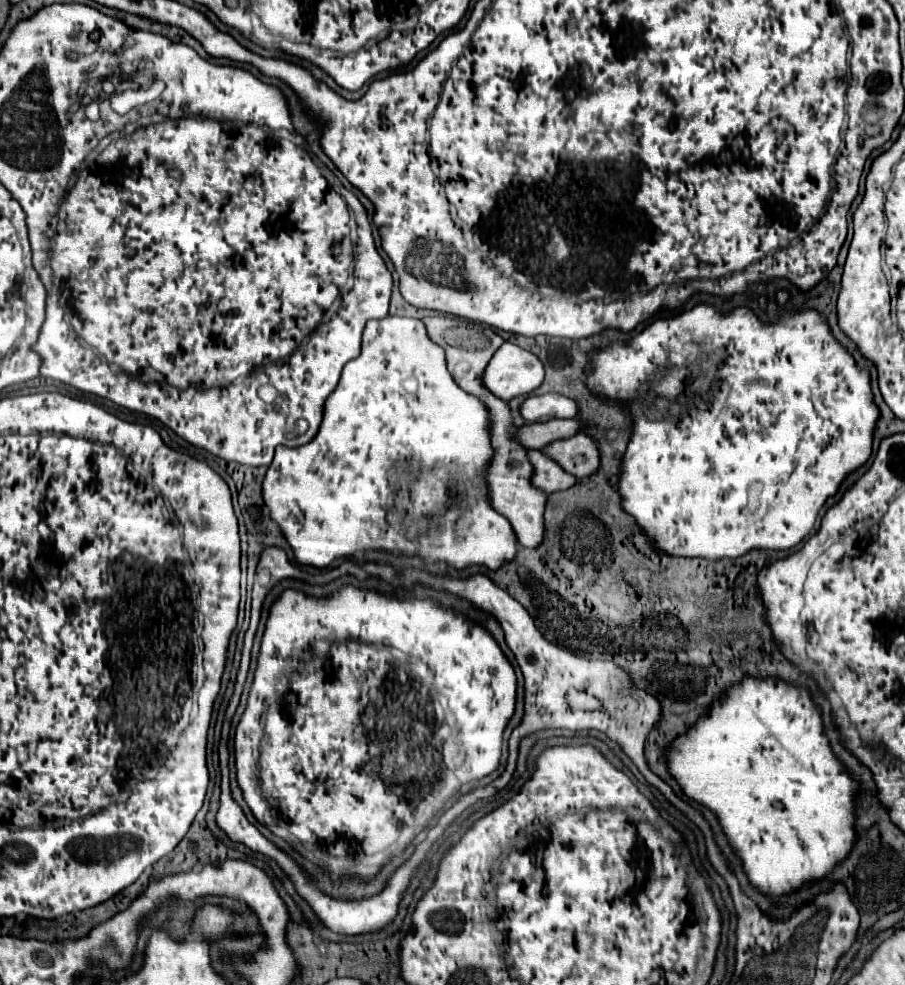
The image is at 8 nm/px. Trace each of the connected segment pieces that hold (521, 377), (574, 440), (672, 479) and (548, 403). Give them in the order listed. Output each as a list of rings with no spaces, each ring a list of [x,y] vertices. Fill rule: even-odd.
[[[504,342],[484,370],[484,384],[498,398],[512,400],[534,392],[544,382],[540,358],[516,344]]]
[[[584,432],[552,442],[544,448],[544,452],[576,478],[588,478],[600,466],[598,442]]]
[[[700,304],[700,306],[694,306],[694,308],[692,308],[692,310],[688,310],[688,312],[682,312],[682,314],[680,314],[680,316],[674,316],[674,318],[668,318],[668,320],[666,320],[666,318],[660,318],[660,320],[654,320],[654,322],[652,322],[652,324],[648,324],[648,326],[646,326],[646,328],[644,328],[644,330],[642,330],[642,332],[640,332],[640,334],[638,334],[638,336],[636,336],[636,338],[634,338],[634,340],[632,340],[632,342],[630,342],[630,344],[622,344],[622,342],[616,342],[616,344],[612,344],[612,346],[608,346],[608,348],[604,348],[604,350],[598,350],[598,352],[596,352],[596,354],[594,354],[594,356],[592,356],[592,362],[590,362],[590,366],[588,366],[588,370],[586,370],[586,376],[588,376],[588,378],[586,378],[586,386],[588,386],[588,390],[590,390],[590,392],[594,392],[594,394],[600,394],[600,396],[606,396],[606,399],[612,399],[612,400],[620,400],[620,401],[625,401],[625,395],[626,395],[626,398],[628,398],[628,396],[630,396],[630,395],[636,395],[636,396],[634,396],[634,398],[633,398],[633,403],[632,403],[632,404],[628,404],[628,405],[627,405],[627,406],[628,406],[628,408],[629,408],[629,410],[630,410],[630,413],[631,413],[631,416],[632,416],[632,426],[633,426],[633,430],[632,430],[632,440],[630,440],[630,444],[628,444],[628,448],[626,448],[626,454],[624,454],[624,462],[622,462],[622,476],[620,476],[620,496],[622,496],[622,506],[624,506],[624,510],[626,510],[626,512],[628,512],[628,514],[632,514],[632,516],[634,516],[634,518],[636,518],[636,522],[638,522],[638,526],[640,526],[640,528],[642,528],[642,530],[644,530],[644,532],[646,532],[646,534],[648,534],[648,536],[650,536],[650,538],[652,538],[652,540],[654,540],[654,542],[656,542],[656,548],[658,548],[658,550],[660,550],[660,552],[666,552],[666,554],[674,554],[674,556],[702,556],[702,558],[708,558],[708,560],[718,560],[718,558],[724,558],[724,556],[728,556],[728,558],[736,558],[736,556],[740,556],[740,554],[746,554],[746,552],[748,552],[748,550],[752,550],[752,548],[770,548],[770,550],[786,550],[786,548],[792,548],[792,546],[796,546],[796,544],[798,544],[798,542],[800,542],[800,540],[802,540],[802,538],[804,538],[804,536],[806,536],[806,534],[808,534],[808,532],[810,532],[810,530],[812,530],[812,526],[814,526],[814,522],[816,522],[816,516],[818,516],[818,510],[820,510],[820,508],[822,508],[822,506],[824,506],[824,502],[826,502],[826,498],[830,498],[830,496],[834,496],[834,494],[836,494],[836,492],[838,492],[838,486],[840,486],[840,482],[842,482],[842,478],[844,478],[844,476],[846,476],[846,474],[848,474],[848,472],[854,472],[854,470],[856,470],[856,468],[858,468],[858,466],[862,466],[862,464],[864,464],[864,462],[866,462],[866,460],[868,460],[868,456],[870,456],[870,452],[872,452],[872,432],[874,432],[874,424],[876,424],[876,420],[878,420],[878,408],[876,408],[876,404],[874,404],[874,400],[872,400],[872,392],[870,392],[870,374],[868,374],[868,372],[864,372],[864,370],[858,370],[858,368],[856,368],[856,366],[854,366],[854,360],[852,360],[852,358],[848,358],[848,356],[850,356],[850,354],[848,354],[848,352],[846,352],[846,350],[844,350],[844,348],[842,348],[842,346],[840,346],[840,344],[838,344],[838,342],[836,342],[836,340],[834,340],[834,336],[832,336],[832,334],[830,334],[830,328],[828,328],[828,324],[826,324],[826,320],[824,320],[824,318],[822,318],[822,316],[820,316],[820,314],[818,314],[818,312],[816,312],[816,310],[806,310],[806,312],[796,312],[796,314],[784,314],[784,318],[782,318],[782,320],[780,320],[780,322],[776,322],[776,324],[762,324],[762,322],[760,322],[760,320],[758,320],[758,318],[756,318],[756,316],[754,316],[754,314],[752,314],[752,312],[750,312],[750,310],[748,310],[748,308],[736,308],[736,310],[732,310],[732,312],[728,312],[728,314],[720,314],[720,312],[716,312],[716,310],[714,310],[714,308],[712,308],[712,306],[706,306],[706,304]],[[720,348],[723,348],[723,349],[725,349],[725,351],[726,351],[726,352],[727,352],[727,353],[728,353],[728,357],[727,357],[727,358],[726,358],[726,359],[725,359],[725,360],[724,360],[724,361],[723,361],[723,362],[722,362],[722,364],[721,364],[721,365],[720,365],[720,367],[719,367],[719,368],[718,368],[718,370],[717,370],[717,372],[716,372],[716,375],[715,375],[715,377],[714,377],[714,386],[713,386],[713,390],[712,390],[712,392],[711,392],[711,394],[710,394],[710,396],[709,396],[709,398],[710,398],[710,406],[706,406],[706,402],[705,402],[705,400],[706,400],[706,399],[707,399],[707,396],[704,396],[704,397],[699,397],[699,398],[698,398],[698,400],[697,400],[697,401],[696,401],[696,402],[695,402],[695,403],[694,403],[694,405],[693,405],[693,407],[691,407],[691,408],[690,408],[690,409],[688,409],[688,410],[686,410],[686,416],[684,416],[684,414],[682,414],[682,417],[680,417],[680,416],[679,416],[679,415],[677,415],[677,414],[673,414],[673,413],[671,413],[671,414],[670,414],[670,415],[669,415],[669,416],[668,416],[668,412],[670,412],[670,406],[672,406],[672,404],[676,404],[676,396],[678,396],[678,394],[680,394],[680,390],[682,390],[682,380],[684,380],[684,376],[686,376],[686,368],[676,368],[676,366],[678,366],[678,367],[680,367],[680,365],[685,365],[685,366],[686,366],[686,367],[689,367],[689,355],[706,355],[706,356],[707,356],[707,357],[710,357],[710,356],[711,356],[711,355],[712,355],[712,354],[714,354],[714,352],[716,352],[716,350],[718,350],[718,349],[720,349]],[[649,381],[662,381],[662,382],[658,382],[658,384],[656,384],[656,386],[654,386],[654,390],[653,390],[653,389],[652,389],[652,388],[651,388],[651,387],[650,387],[650,385],[649,385]],[[648,402],[651,402],[651,403],[655,403],[655,402],[656,402],[656,404],[650,404],[650,418],[652,418],[652,420],[657,420],[657,421],[652,421],[652,420],[650,420],[650,419],[649,419],[649,418],[648,418],[648,417],[647,417],[647,416],[646,416],[646,415],[647,415],[647,414],[646,414],[646,411],[647,411],[647,405],[649,405],[649,403],[648,403]],[[754,484],[760,484],[760,492],[756,492],[756,494],[752,494],[752,486],[754,486]]]
[[[542,394],[530,396],[520,408],[528,422],[548,422],[552,418],[574,418],[578,416],[578,402],[562,394]]]

